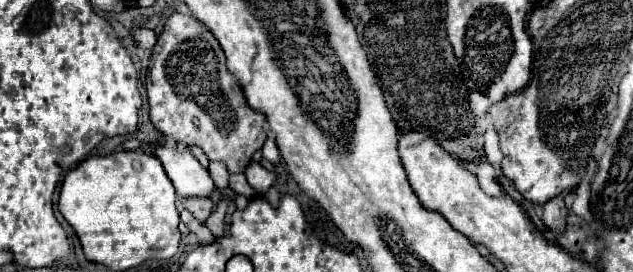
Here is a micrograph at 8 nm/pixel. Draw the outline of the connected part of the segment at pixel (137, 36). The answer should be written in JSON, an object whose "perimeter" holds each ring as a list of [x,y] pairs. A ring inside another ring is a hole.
{"perimeter":[[[141,28],[141,30],[137,30],[137,32],[133,34],[133,40],[135,40],[135,44],[137,44],[139,48],[153,48],[155,42],[157,42],[157,36],[155,36],[155,32],[149,30],[149,28]]]}

